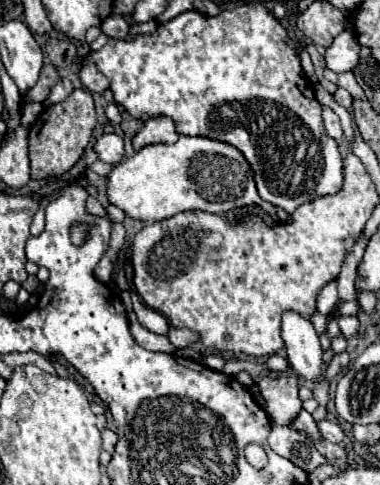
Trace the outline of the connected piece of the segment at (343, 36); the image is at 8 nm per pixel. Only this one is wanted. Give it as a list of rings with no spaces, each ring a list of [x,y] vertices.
[[[346,29],[344,33],[340,33],[334,39],[334,43],[326,51],[328,69],[332,69],[334,73],[352,71],[358,65],[358,59],[360,59],[358,51],[360,51],[360,43],[358,43],[356,35],[350,29]]]

